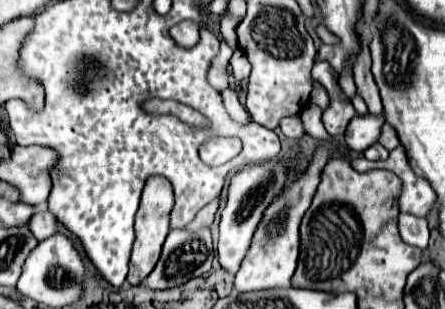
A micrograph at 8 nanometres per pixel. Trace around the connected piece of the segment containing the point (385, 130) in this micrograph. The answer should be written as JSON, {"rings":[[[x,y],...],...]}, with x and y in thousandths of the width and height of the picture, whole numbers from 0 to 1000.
{"rings":[[[872,401],[858,408],[858,434],[854,434],[849,460],[854,460],[867,485],[885,485],[890,472],[899,472],[899,453],[890,453],[890,427],[885,427]]]}

